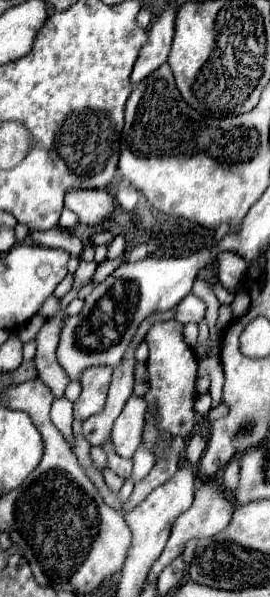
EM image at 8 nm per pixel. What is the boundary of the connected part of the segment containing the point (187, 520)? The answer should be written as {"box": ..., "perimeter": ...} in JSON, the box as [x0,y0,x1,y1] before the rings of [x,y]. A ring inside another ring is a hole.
{"box":[148,481,234,581],"perimeter":[[[208,481],[206,485],[202,485],[202,487],[196,491],[196,495],[194,495],[192,507],[176,519],[176,523],[174,523],[174,527],[172,527],[172,531],[170,531],[170,539],[168,539],[168,543],[166,543],[162,555],[154,561],[154,565],[152,565],[152,569],[150,569],[148,581],[158,579],[158,575],[162,573],[162,569],[164,569],[166,565],[170,565],[170,563],[182,553],[182,549],[184,549],[184,545],[186,545],[188,539],[192,539],[192,537],[212,537],[212,535],[216,535],[220,529],[224,529],[224,527],[228,525],[230,517],[232,517],[232,505],[234,505],[234,501],[230,501],[230,495],[228,495],[216,481]]]}

